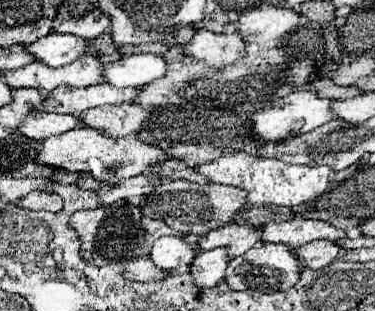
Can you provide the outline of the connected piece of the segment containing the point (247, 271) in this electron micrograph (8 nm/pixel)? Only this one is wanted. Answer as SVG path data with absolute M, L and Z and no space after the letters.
M254 244L250 252L230 260L230 268L226 268L226 284L234 290L260 290L260 292L278 292L288 290L298 282L302 266L298 264L298 258L292 254L292 248L284 244Z

